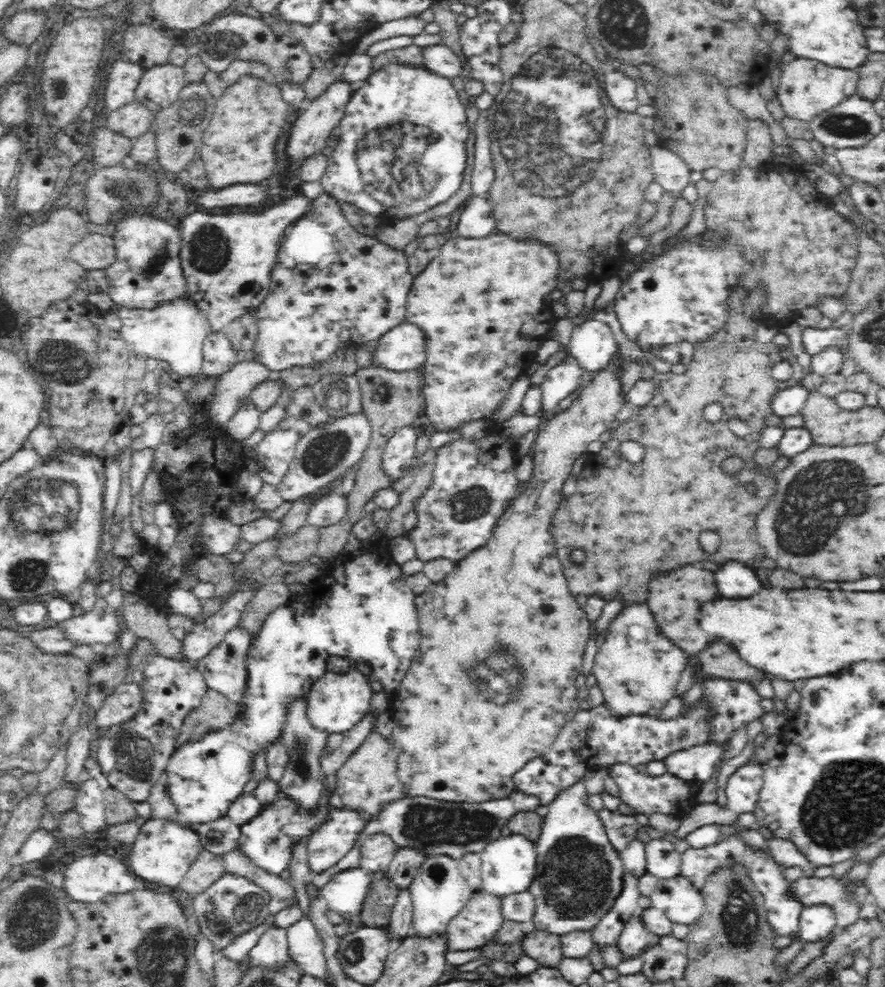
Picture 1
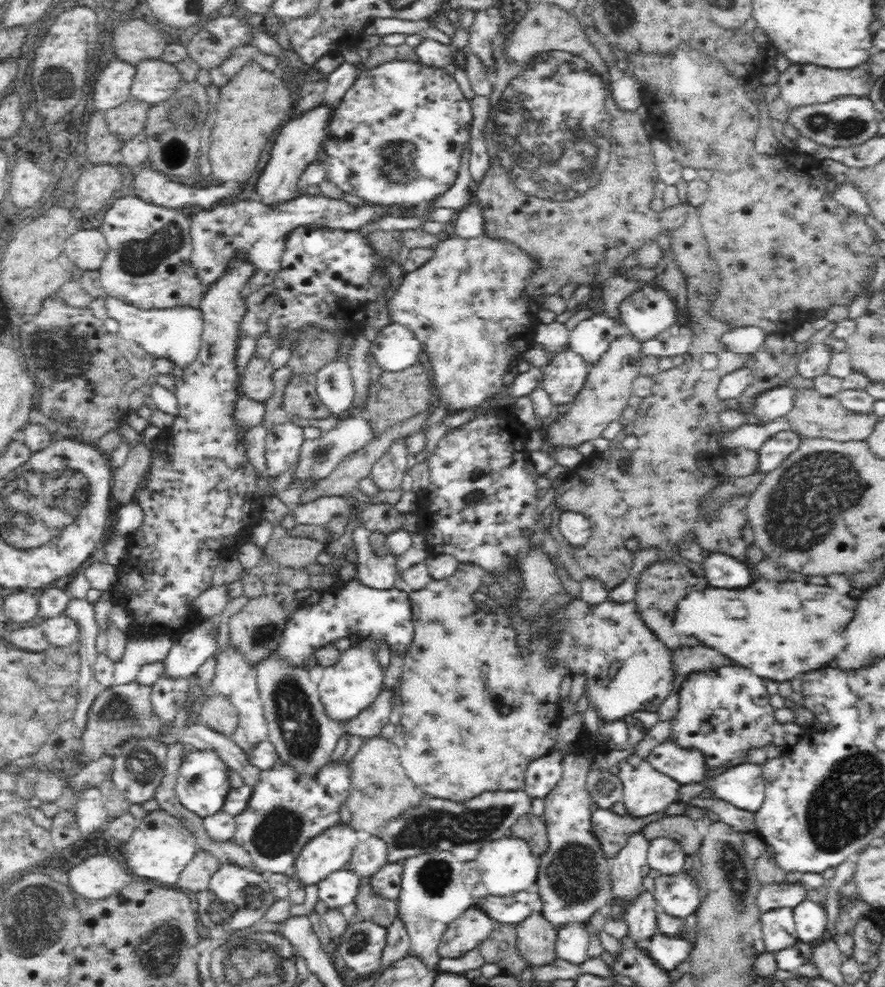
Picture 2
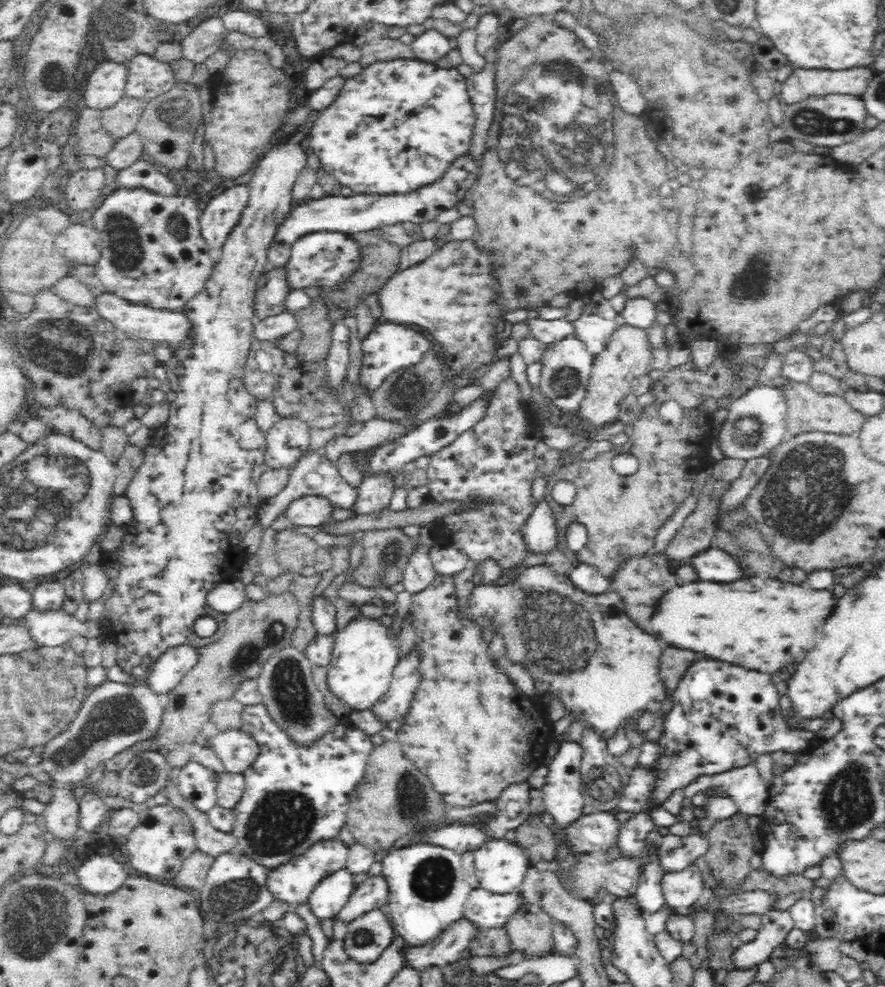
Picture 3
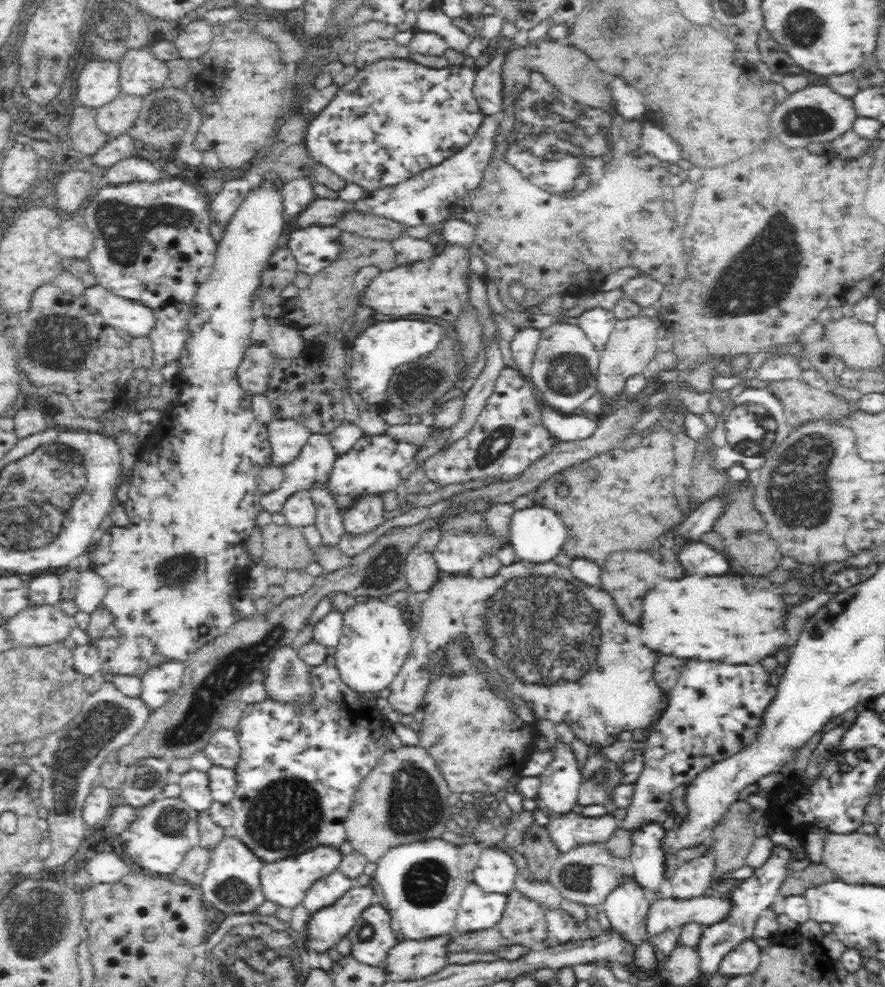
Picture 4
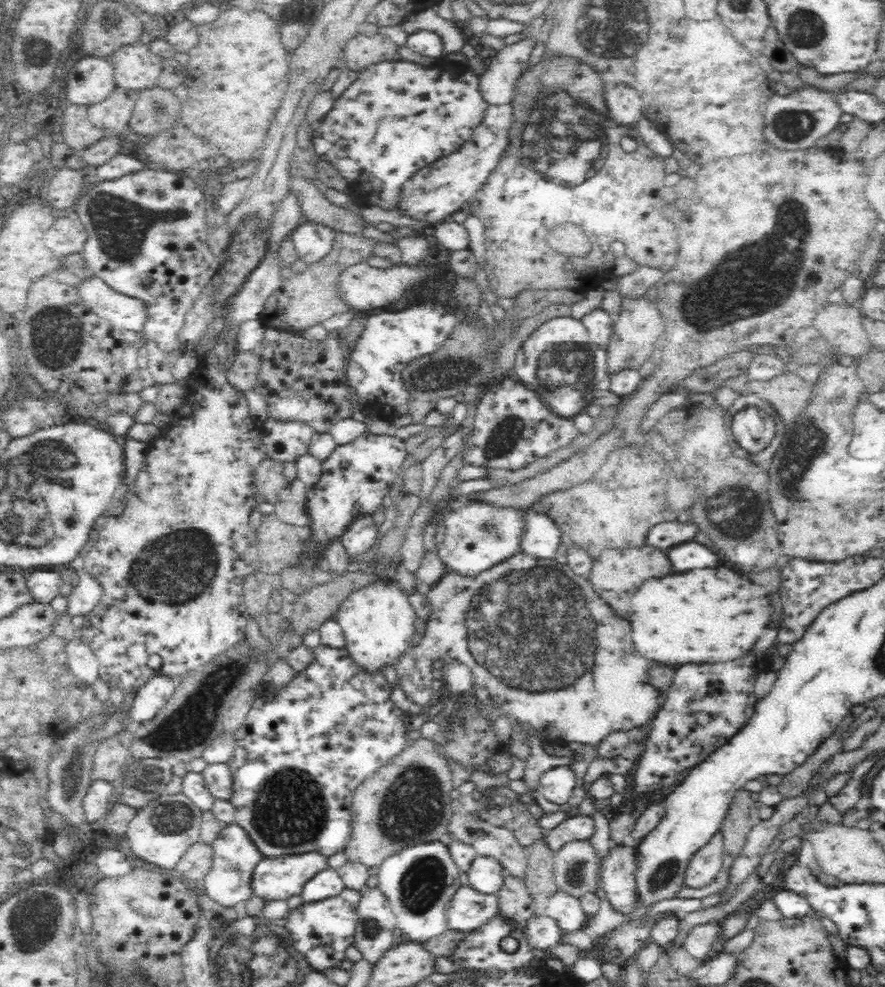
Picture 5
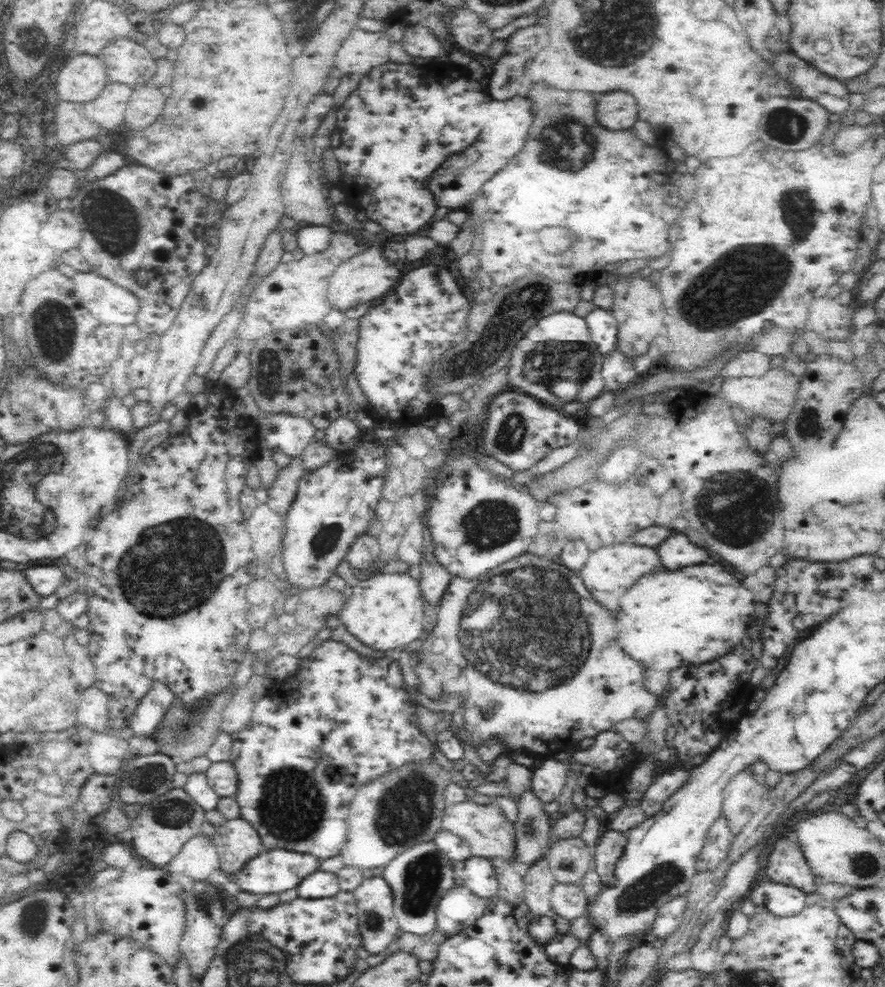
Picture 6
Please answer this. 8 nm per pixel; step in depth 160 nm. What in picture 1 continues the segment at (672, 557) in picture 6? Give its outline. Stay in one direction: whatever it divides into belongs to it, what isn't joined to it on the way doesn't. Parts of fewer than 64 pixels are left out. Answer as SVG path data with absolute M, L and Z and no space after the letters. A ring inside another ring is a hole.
M727 560L718 563L718 570L713 573L718 592L722 596L750 596L763 587L754 576L754 567L742 564L741 561Z

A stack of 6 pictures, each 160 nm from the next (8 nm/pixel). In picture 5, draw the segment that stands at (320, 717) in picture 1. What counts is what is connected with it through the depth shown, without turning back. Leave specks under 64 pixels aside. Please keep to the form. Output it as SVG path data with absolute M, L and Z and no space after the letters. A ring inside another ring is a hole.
M380 579L364 586L348 595L334 614L334 620L341 626L346 637L345 648L350 651L350 657L361 668L366 668L371 674L381 673L383 667L394 665L402 658L404 652L418 639L416 631L416 612L408 601L408 594L400 588L395 580Z

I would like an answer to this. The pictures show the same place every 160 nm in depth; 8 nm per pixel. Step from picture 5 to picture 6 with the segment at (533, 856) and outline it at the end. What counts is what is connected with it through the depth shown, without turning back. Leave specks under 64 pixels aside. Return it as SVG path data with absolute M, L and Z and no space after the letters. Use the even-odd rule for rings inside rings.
M545 858L523 872L523 880L524 906L529 907L529 911L535 918L553 915L551 893L557 881L551 874Z

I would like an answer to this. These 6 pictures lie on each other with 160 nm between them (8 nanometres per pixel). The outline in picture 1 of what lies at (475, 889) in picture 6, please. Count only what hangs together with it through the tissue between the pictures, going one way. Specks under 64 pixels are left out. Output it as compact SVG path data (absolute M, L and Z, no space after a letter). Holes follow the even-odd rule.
M521 834L503 836L489 842L480 853L482 859L483 892L496 897L511 896L529 891L537 872L537 853L535 843Z

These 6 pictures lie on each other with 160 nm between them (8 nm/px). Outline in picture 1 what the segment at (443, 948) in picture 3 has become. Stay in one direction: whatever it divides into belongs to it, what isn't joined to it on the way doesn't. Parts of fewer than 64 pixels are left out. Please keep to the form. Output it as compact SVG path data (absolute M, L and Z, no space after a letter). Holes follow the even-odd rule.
M482 889L474 892L466 907L448 924L447 951L472 951L491 942L504 922L500 900Z

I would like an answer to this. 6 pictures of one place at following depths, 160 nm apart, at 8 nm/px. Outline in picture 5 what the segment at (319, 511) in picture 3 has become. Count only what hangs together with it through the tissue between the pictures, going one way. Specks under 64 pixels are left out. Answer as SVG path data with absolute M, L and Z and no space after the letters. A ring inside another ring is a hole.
M298 477L279 492L279 500L274 504L274 512L284 523L298 528L310 526L306 517L305 502L307 486Z

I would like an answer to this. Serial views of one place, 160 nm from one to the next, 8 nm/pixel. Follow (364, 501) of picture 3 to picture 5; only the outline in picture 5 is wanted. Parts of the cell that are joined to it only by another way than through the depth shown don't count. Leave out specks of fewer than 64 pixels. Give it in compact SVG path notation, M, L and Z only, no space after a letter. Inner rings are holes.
M371 515L362 517L349 527L345 535L342 535L340 543L350 556L362 556L376 544L377 530Z

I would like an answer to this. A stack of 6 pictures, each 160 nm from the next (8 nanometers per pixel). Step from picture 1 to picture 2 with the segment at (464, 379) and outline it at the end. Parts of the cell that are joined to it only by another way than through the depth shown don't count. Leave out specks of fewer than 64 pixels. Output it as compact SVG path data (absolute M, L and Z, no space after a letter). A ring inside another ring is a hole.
M483 235L469 239L450 237L449 239L440 240L434 246L434 249L434 256L430 260L427 260L420 268L407 272L402 276L397 289L387 300L387 313L390 322L407 326L416 335L416 338L422 342L424 358L433 370L436 402L442 403L448 409L448 413L454 414L454 412L460 412L460 410L466 410L466 408L482 406L484 400L498 394L505 386L503 382L504 373L513 367L517 354L520 355L521 352L524 352L528 342L532 342L533 332L540 324L540 321L530 313L527 305L528 300L524 299L522 292L524 292L525 280L529 278L529 274L533 269L533 260L511 241L492 240Z

